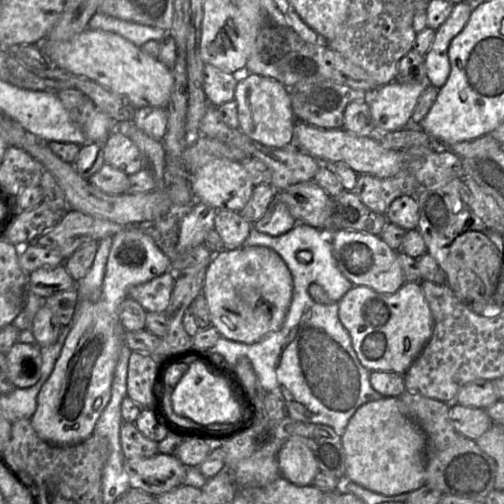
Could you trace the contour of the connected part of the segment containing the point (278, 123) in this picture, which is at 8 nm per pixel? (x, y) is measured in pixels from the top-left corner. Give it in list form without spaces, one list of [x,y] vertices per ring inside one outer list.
[[[249,74],[238,80],[234,99],[237,102],[239,129],[251,139],[269,147],[284,147],[293,141],[295,116],[291,92],[275,79]]]

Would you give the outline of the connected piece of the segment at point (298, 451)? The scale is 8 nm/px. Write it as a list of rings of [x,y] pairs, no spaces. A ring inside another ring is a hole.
[[[291,437],[277,454],[280,474],[298,486],[310,486],[319,472],[312,451],[299,437]]]

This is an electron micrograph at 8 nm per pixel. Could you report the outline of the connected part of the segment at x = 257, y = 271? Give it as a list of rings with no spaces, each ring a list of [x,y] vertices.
[[[244,246],[223,249],[214,254],[206,269],[202,287],[211,325],[228,340],[252,344],[279,330],[287,315],[293,294],[292,274],[271,248]]]

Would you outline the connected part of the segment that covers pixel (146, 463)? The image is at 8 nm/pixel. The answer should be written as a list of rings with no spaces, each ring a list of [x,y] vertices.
[[[160,453],[148,458],[125,458],[124,467],[131,488],[153,496],[183,485],[187,470],[176,456]]]

